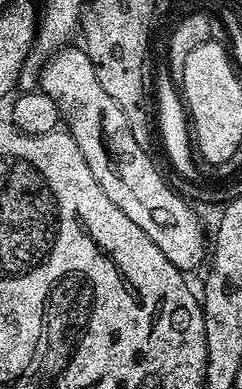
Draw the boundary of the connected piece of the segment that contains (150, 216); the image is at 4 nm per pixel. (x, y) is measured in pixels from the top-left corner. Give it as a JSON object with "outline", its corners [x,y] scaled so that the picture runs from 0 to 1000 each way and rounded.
{"outline":[[[264,121],[215,136],[182,154],[153,211],[157,226],[219,265],[236,265],[244,298],[273,339],[335,378],[384,460],[417,470],[417,491],[665,635],[665,656],[748,697],[806,692],[843,679],[864,650],[864,609],[839,602],[839,578],[822,558],[785,537],[740,496],[715,491],[694,458],[657,447],[649,427],[624,416],[624,393],[550,357],[550,337],[483,265],[417,224],[401,183],[368,152],[355,123],[293,126]]]}

